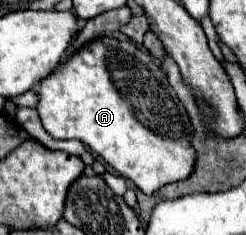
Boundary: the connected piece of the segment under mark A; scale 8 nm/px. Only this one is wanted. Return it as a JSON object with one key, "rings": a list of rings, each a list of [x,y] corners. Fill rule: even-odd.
{"rings":[[[101,37],[85,45],[77,55],[67,59],[55,73],[39,85],[39,117],[43,127],[55,139],[79,139],[95,155],[103,157],[119,175],[131,179],[143,193],[153,195],[167,183],[183,181],[195,165],[195,149],[191,147],[193,125],[175,89],[167,81],[167,73],[157,61],[141,51],[133,41],[117,41]]]}

